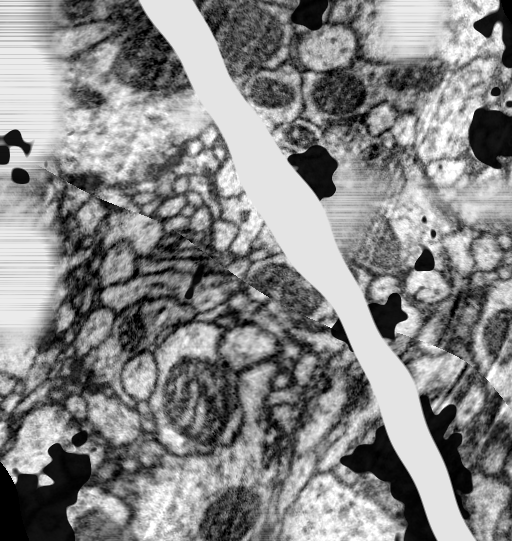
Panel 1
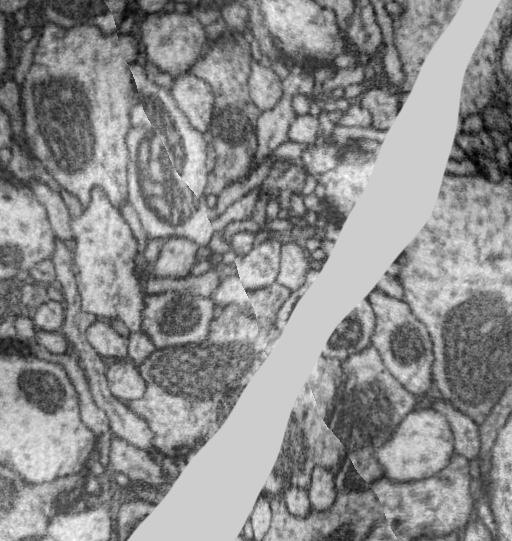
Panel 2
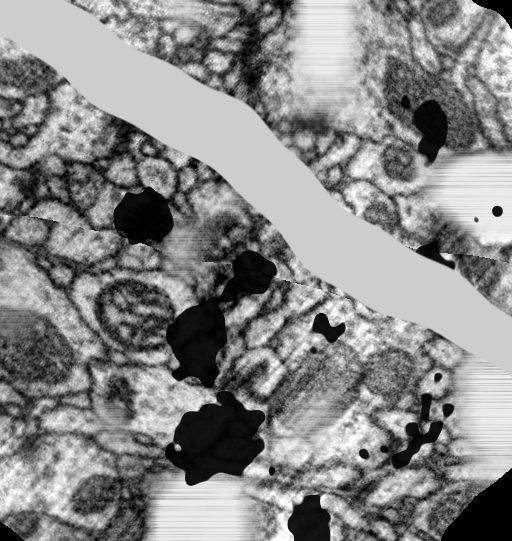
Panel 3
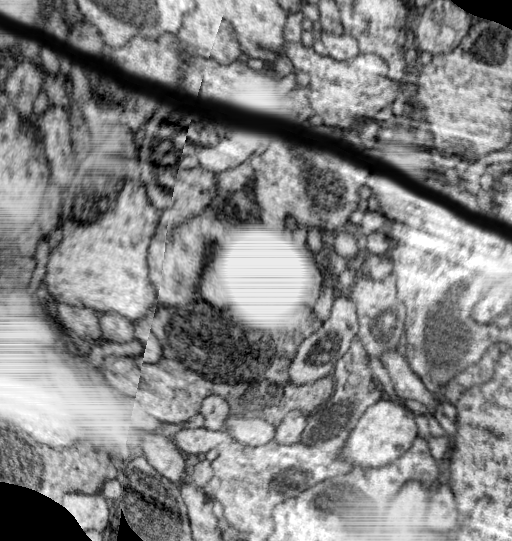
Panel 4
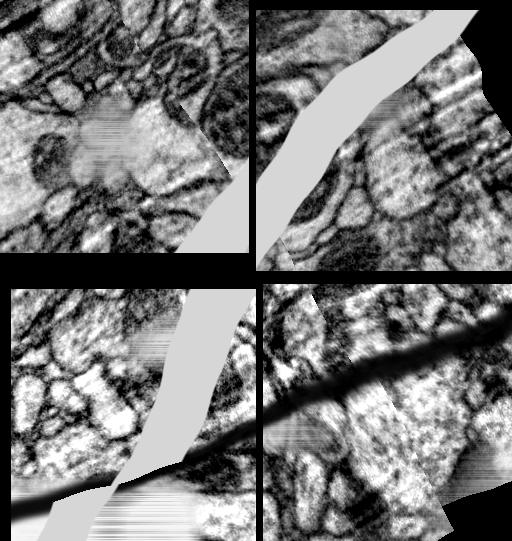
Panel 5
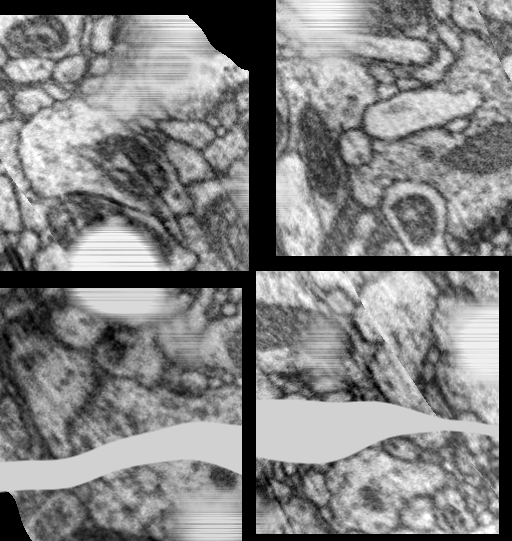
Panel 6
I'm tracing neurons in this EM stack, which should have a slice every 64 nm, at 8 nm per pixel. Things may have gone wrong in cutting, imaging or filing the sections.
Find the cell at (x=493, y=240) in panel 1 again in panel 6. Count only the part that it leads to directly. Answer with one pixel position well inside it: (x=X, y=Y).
(x=404, y=51)

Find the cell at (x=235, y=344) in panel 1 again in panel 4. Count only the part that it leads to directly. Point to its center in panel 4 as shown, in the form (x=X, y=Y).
(x=182, y=193)

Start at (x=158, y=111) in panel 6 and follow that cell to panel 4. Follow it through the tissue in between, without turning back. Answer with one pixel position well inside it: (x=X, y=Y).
(x=28, y=238)

